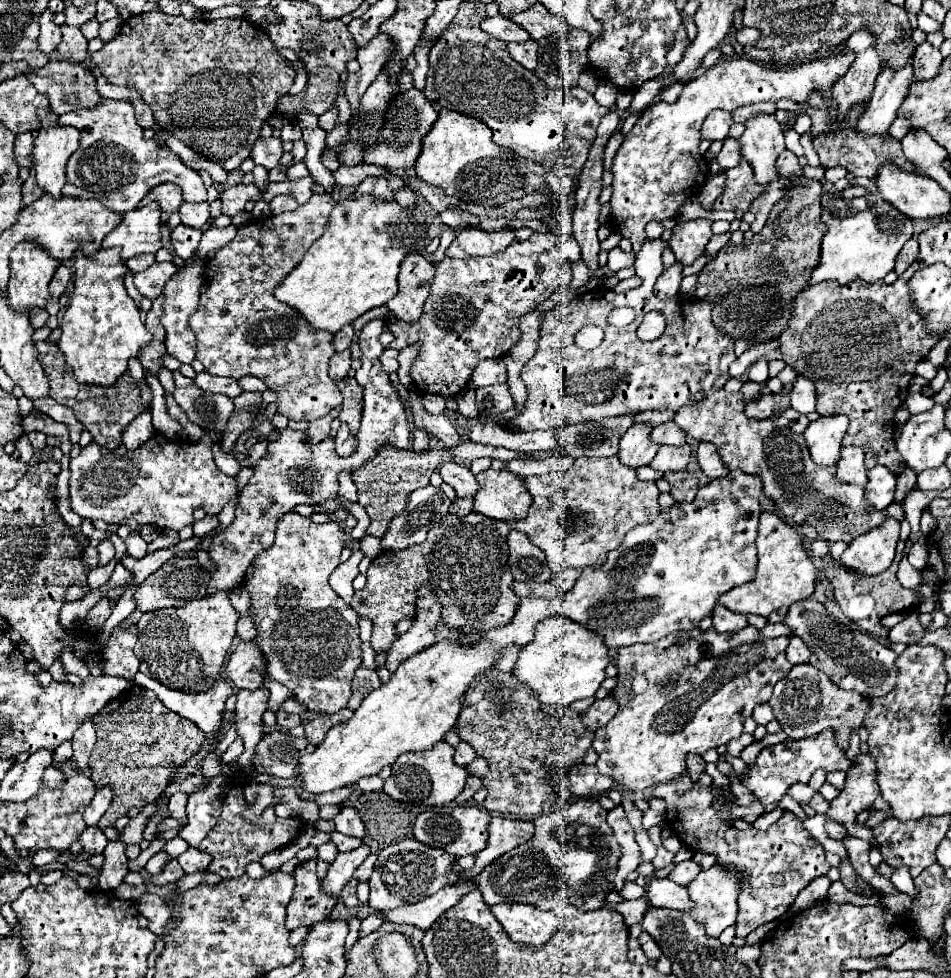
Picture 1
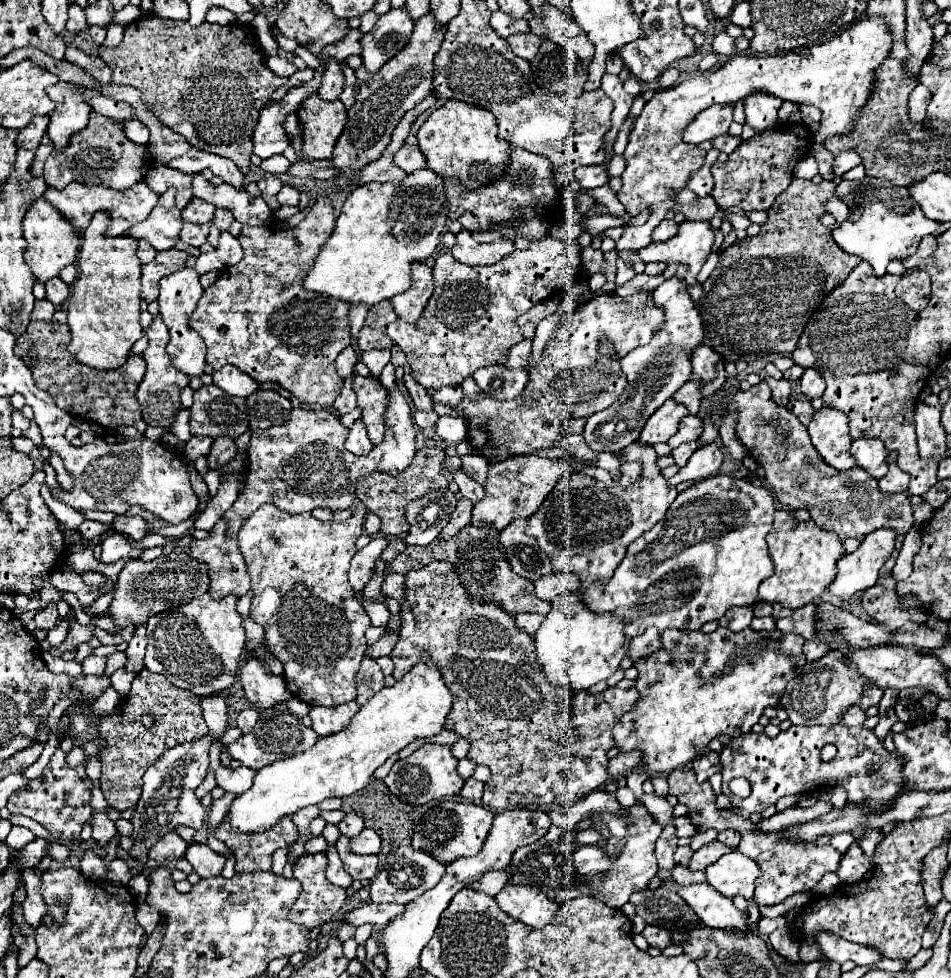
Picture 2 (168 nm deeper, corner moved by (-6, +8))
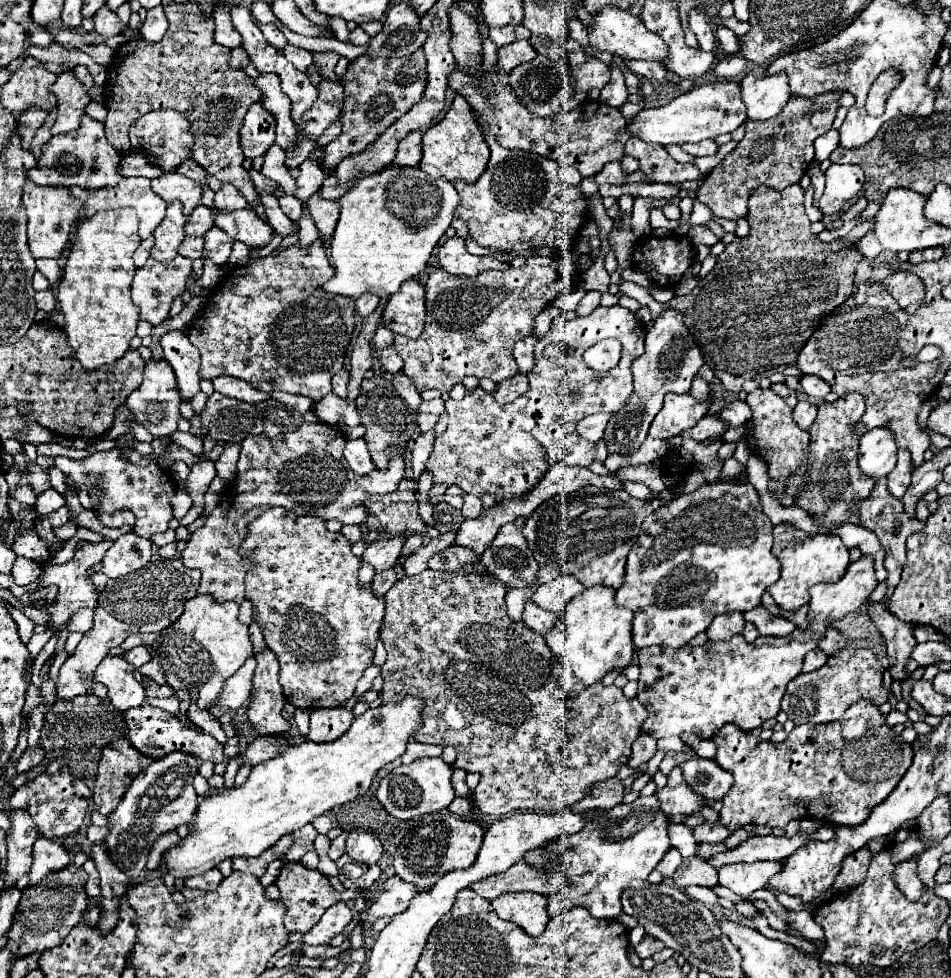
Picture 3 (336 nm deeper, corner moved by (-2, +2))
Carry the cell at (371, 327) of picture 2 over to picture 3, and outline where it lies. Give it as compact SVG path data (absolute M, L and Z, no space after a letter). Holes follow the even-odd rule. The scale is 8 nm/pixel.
M381 324L379 330L377 330L375 336L373 336L373 346L375 346L377 350L383 350L383 348L387 348L387 346L393 344L393 338L395 338L395 336L391 336L391 332L385 330L385 326Z

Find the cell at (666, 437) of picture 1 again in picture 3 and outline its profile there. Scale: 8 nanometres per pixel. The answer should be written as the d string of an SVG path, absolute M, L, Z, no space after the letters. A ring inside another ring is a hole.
M705 416L701 422L697 422L695 424L695 428L689 428L687 432L683 432L681 436L677 436L677 438L673 438L671 442L675 444L675 448L681 444L681 438L695 438L695 440L707 440L707 438L711 438L711 436L721 436L723 432L727 430L727 422L723 422L721 418L717 418L717 416Z

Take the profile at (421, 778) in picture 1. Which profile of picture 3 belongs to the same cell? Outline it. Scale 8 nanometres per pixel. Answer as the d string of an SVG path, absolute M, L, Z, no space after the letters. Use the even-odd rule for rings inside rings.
M419 758L407 766L401 764L389 776L385 776L379 782L375 796L391 816L399 820L415 820L421 814L443 810L453 802L455 790L451 786L451 774L451 766L445 764L441 758Z

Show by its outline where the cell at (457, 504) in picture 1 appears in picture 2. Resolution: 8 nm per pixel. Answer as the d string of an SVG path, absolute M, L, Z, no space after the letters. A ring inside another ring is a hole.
M459 500L457 508L453 510L453 516L449 520L449 528L445 528L439 536L443 538L451 538L453 534L457 534L457 528L463 528L471 522L471 510L473 510L473 502L471 500Z

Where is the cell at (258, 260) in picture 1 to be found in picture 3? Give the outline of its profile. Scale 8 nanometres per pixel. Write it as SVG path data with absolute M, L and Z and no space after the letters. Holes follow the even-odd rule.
M321 242L309 248L293 246L281 254L271 254L229 270L189 330L189 340L201 354L199 376L205 380L223 374L235 376L263 392L281 390L309 396L315 402L327 396L331 392L331 378L343 368L347 346L355 330L355 300L325 292L323 284L329 278L333 278L333 268L327 258L327 248Z

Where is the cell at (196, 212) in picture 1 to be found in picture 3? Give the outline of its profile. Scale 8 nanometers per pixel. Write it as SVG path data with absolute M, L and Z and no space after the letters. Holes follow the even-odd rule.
M197 206L193 210L193 214L189 214L187 218L187 226L185 226L185 234L187 236L205 236L207 230L213 228L213 210L207 206Z

